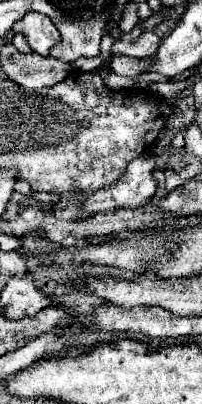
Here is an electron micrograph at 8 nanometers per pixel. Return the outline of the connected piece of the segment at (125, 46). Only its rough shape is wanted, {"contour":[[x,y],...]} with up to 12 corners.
{"contour":[[155,29],[143,31],[135,41],[117,39],[111,57],[99,67],[109,65],[117,55],[151,57],[161,39]]}

